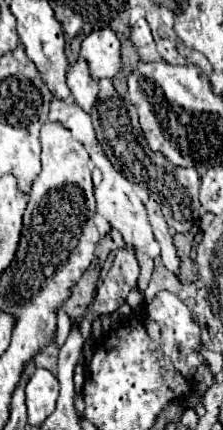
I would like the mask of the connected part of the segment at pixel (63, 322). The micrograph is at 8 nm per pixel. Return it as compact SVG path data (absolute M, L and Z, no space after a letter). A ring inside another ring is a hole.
M59 307L59 309L57 309L57 343L59 343L59 347L61 347L61 343L67 339L71 327L73 327L73 321L71 321L69 315L65 313L65 309Z

